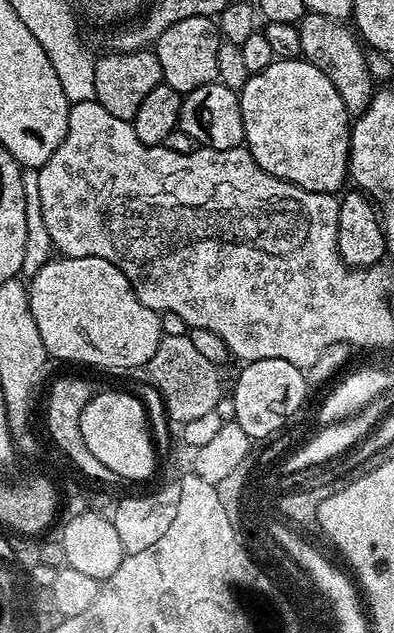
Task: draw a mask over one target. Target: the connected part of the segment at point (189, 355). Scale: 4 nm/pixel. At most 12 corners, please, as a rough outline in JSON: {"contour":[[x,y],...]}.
{"contour":[[164,335],[146,364],[176,425],[215,411],[220,371],[192,337]]}

